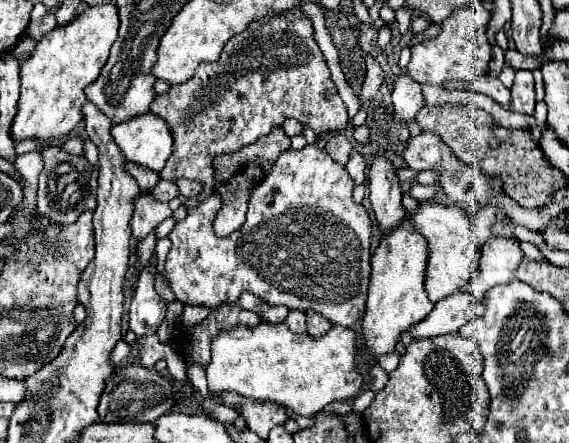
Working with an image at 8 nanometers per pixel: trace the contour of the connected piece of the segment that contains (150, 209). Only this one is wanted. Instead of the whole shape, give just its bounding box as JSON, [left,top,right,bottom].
[132,191,172,243]

